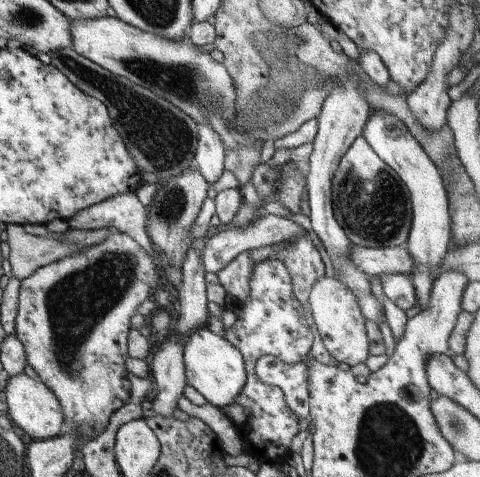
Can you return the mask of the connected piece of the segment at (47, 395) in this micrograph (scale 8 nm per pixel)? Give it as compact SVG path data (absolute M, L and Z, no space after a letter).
M26 373L12 376L6 382L5 391L1 394L8 407L6 416L20 426L33 439L45 440L62 434L65 428L64 412L58 398L41 379L31 378Z

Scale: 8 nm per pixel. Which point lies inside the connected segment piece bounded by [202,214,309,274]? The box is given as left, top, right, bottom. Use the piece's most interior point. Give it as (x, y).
(221, 248)

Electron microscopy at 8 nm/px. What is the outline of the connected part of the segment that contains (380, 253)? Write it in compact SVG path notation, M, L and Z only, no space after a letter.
M350 244L350 258L368 276L379 276L385 278L387 275L400 273L408 275L414 268L412 256L405 246L364 248Z

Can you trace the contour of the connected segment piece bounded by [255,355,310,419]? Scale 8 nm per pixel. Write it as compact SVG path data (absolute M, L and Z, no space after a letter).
M262 355L255 365L258 378L278 386L284 392L288 408L300 419L309 419L308 365L308 362L285 363L272 355Z

